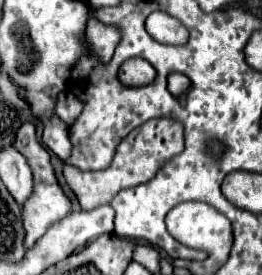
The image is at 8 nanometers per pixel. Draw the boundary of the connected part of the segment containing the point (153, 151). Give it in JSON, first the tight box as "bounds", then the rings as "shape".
{"bounds":[63,118,185,210],"shape":[[[169,118],[149,120],[143,126],[135,128],[125,140],[121,140],[121,144],[117,146],[117,154],[109,168],[99,170],[99,172],[83,172],[83,170],[75,170],[73,166],[65,166],[63,176],[65,176],[65,182],[69,184],[69,188],[75,192],[81,210],[97,208],[101,204],[109,204],[119,190],[149,182],[149,178],[155,176],[157,170],[167,160],[171,160],[175,154],[183,152],[183,144],[185,144],[183,126],[177,120],[169,120]]]}

